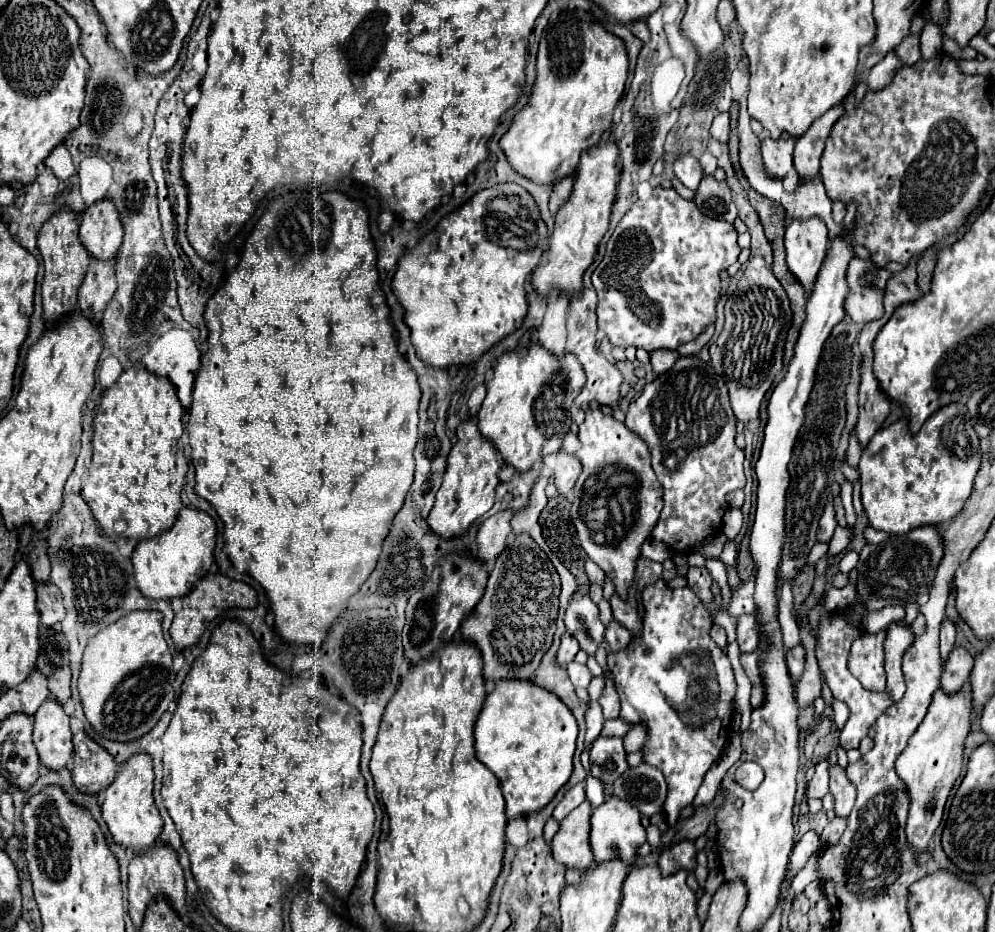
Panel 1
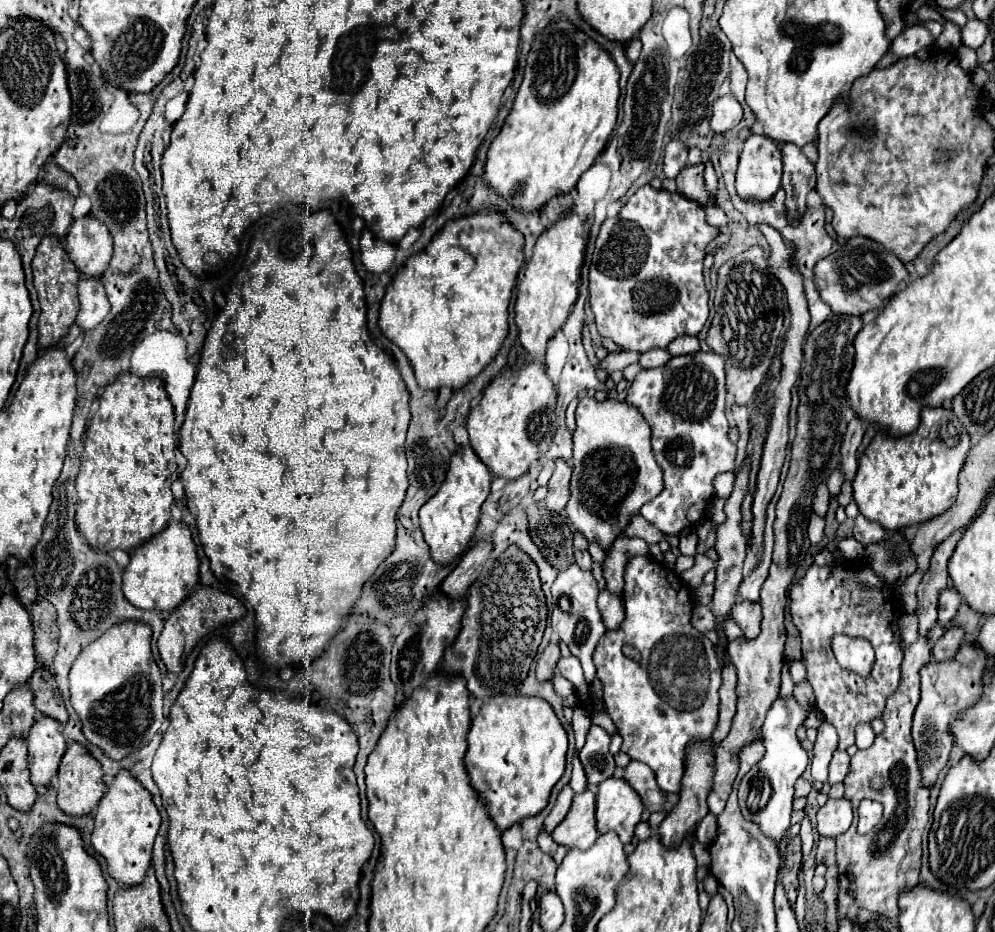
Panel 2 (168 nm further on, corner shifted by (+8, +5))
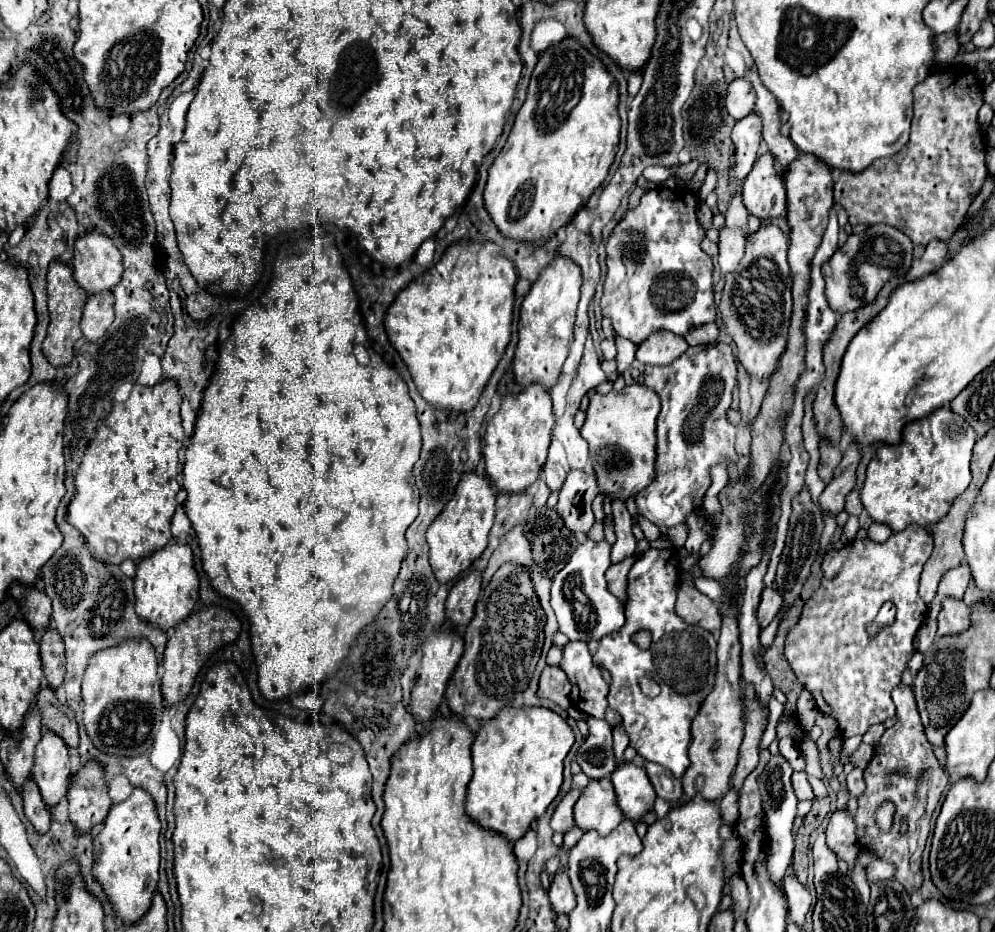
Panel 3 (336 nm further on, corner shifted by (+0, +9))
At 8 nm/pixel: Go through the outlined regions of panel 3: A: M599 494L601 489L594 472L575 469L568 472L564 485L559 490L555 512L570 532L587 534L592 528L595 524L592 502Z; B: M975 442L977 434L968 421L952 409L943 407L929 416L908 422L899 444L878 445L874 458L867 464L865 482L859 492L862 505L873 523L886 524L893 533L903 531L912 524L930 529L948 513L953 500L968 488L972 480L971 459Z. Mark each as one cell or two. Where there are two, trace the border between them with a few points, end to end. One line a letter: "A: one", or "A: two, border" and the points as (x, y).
A: one
B: one

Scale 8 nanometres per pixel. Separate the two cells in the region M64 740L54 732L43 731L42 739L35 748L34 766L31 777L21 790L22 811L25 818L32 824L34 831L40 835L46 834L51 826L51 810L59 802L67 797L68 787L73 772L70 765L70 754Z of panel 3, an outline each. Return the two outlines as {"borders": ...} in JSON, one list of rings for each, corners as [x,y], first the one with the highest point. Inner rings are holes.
{"borders":[[[[45,730],[36,745],[31,777],[48,809],[67,797],[73,774],[68,749],[60,736]]],[[[30,777],[21,790],[22,811],[25,818],[32,824],[34,831],[40,835],[46,834],[51,826],[51,810],[42,800],[37,784]]]]}

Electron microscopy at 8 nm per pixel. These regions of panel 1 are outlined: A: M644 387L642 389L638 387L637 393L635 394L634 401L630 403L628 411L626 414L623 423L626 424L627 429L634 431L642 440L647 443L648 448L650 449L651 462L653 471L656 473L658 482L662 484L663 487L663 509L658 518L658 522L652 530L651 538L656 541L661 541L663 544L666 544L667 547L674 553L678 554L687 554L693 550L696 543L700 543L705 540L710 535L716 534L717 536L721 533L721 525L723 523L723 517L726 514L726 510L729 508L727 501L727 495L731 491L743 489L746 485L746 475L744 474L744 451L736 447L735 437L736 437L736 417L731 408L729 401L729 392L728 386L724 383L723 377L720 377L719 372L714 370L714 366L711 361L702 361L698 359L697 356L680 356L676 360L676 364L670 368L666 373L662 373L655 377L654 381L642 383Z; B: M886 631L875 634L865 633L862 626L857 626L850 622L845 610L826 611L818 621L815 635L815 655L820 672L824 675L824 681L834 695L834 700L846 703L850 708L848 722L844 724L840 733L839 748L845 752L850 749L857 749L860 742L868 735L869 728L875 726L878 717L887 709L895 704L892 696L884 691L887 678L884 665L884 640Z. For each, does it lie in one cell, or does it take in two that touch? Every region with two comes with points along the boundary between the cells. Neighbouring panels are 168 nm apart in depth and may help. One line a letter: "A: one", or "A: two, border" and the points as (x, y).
A: one
B: two, border (864, 632), (850, 645), (846, 665), (849, 672), (867, 690), (883, 691)

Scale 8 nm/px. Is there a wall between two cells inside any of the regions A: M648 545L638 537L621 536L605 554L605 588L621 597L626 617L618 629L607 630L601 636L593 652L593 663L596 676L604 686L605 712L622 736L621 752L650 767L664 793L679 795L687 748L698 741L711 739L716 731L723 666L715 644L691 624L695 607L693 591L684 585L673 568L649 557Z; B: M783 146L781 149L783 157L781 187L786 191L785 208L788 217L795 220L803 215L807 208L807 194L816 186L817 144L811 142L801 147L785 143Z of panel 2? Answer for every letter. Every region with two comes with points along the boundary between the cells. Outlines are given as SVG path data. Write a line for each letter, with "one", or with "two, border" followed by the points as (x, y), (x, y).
A: two, border (648, 557), (636, 555), (627, 562), (623, 572), (622, 597)
B: one

